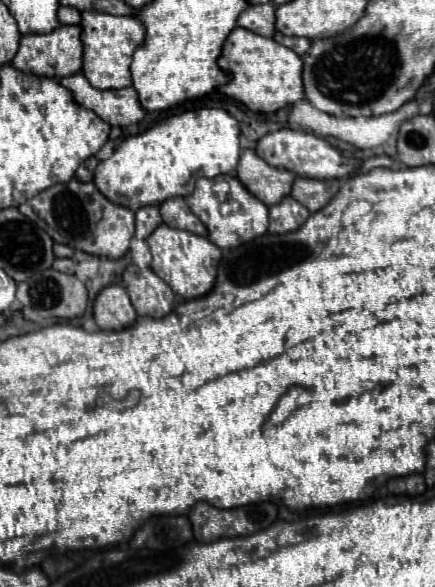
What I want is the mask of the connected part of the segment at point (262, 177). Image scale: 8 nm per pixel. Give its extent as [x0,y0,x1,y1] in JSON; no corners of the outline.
[237,148,291,206]

